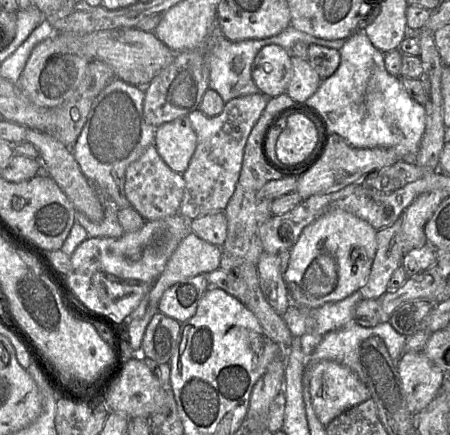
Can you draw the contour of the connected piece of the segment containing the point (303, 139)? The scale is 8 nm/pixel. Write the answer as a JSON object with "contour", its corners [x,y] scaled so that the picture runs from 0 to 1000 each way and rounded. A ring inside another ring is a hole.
{"contour":[[[653,262],[613,324],[613,359],[636,379],[656,379],[696,345],[704,322],[696,280],[673,262]]]}

